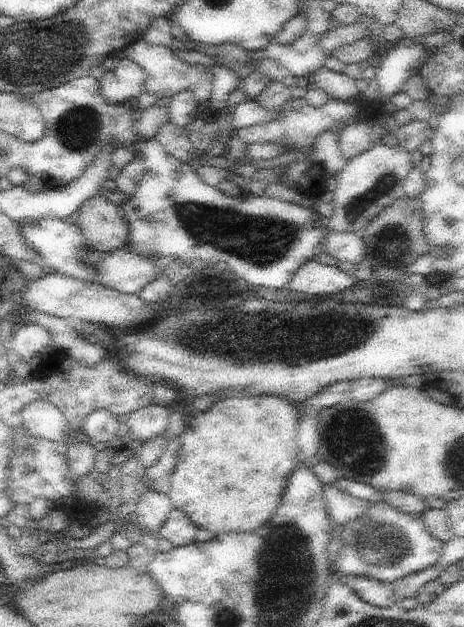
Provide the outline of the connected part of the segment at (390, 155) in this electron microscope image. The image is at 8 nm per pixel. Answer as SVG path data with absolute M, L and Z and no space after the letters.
M378 142L368 148L364 154L348 161L344 170L336 176L337 187L334 191L335 203L333 215L328 220L332 229L342 232L361 234L363 230L384 210L392 206L404 195L404 182L413 168L411 151L400 145L388 145Z

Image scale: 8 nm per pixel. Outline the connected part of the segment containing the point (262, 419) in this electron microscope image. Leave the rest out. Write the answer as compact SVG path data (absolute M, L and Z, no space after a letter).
M228 397L215 401L209 410L187 420L180 436L180 450L171 478L170 500L174 507L187 513L199 528L220 533L246 534L258 530L276 514L290 477L299 466L298 427L303 419L301 408L282 397Z

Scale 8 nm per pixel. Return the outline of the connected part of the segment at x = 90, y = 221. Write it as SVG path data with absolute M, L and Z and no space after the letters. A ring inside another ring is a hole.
M98 195L86 200L77 211L76 223L89 248L110 254L128 246L130 228L120 204Z

